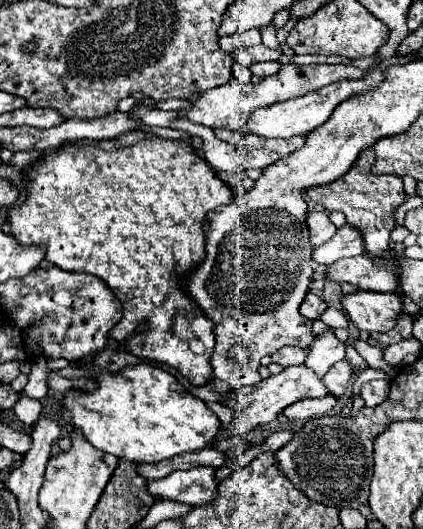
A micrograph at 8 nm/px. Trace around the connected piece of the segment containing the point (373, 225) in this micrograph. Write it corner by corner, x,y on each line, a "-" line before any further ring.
372,148
362,150
350,172
346,172
342,178
326,184
326,186
316,186
308,190
308,196
312,202
320,204
328,212
338,210
346,216
346,224
354,226
360,230
364,238
364,256
368,256
376,266
384,264
384,252
390,250
390,232
396,226
394,212
400,204
406,200
406,192
402,186
402,178
398,176
388,176
388,174
372,174
370,168
374,164
376,156

